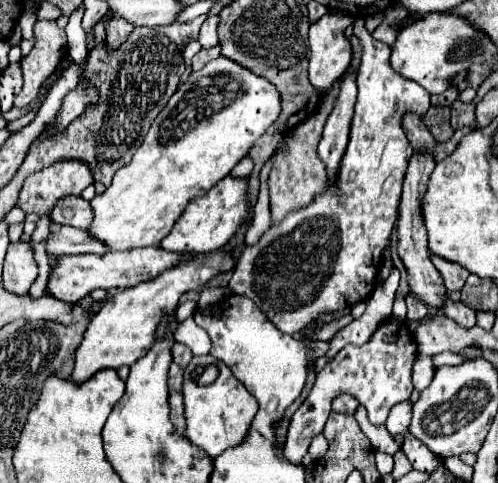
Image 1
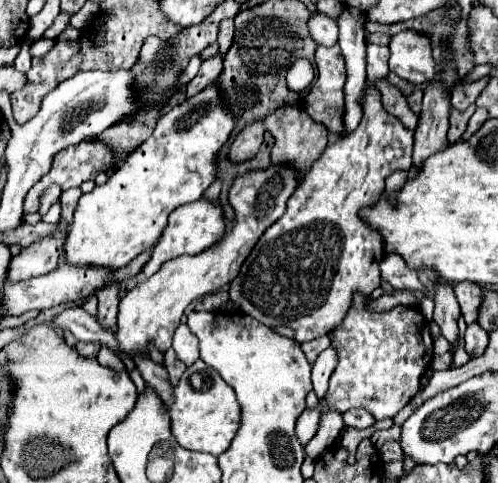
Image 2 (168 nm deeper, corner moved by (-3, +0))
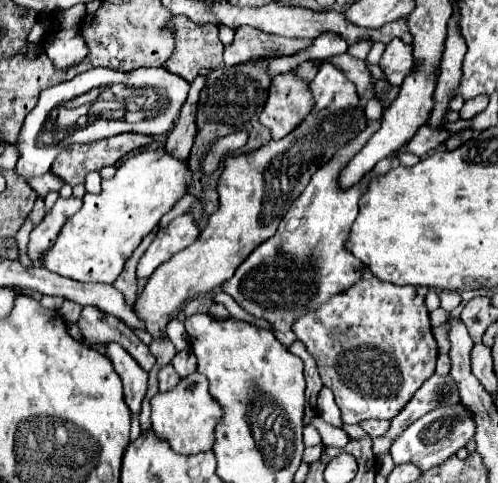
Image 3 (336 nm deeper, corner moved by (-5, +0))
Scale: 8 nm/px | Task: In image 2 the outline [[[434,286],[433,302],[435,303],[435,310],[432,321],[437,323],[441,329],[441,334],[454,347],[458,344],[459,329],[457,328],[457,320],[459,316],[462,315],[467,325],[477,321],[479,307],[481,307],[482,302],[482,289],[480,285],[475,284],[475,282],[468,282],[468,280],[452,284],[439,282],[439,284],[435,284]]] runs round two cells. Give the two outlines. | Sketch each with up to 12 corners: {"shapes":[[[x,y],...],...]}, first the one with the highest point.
{"shapes":[[[475,282],[451,284],[466,324],[477,321],[482,302]],[[450,283],[435,284],[433,320],[458,344],[459,303]]]}

